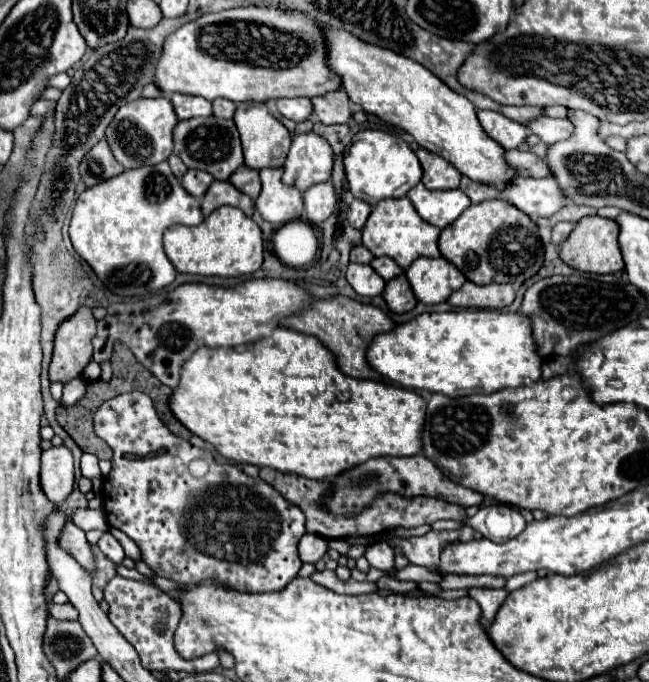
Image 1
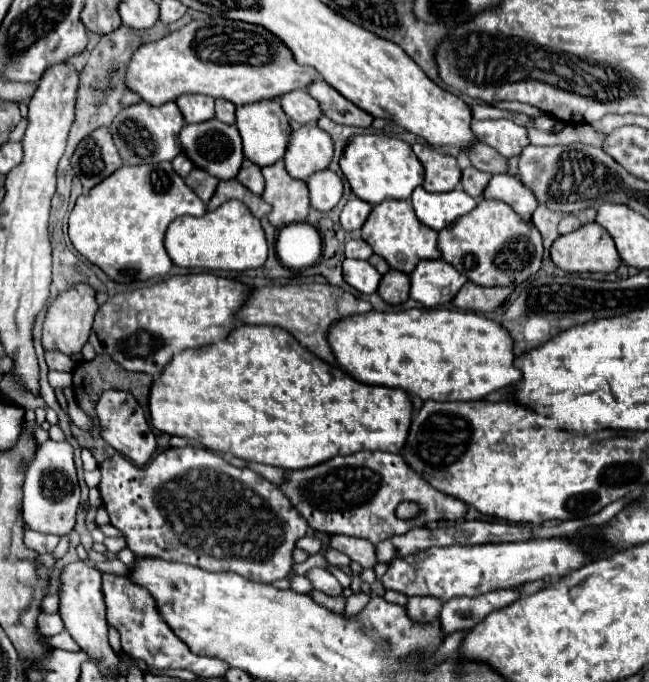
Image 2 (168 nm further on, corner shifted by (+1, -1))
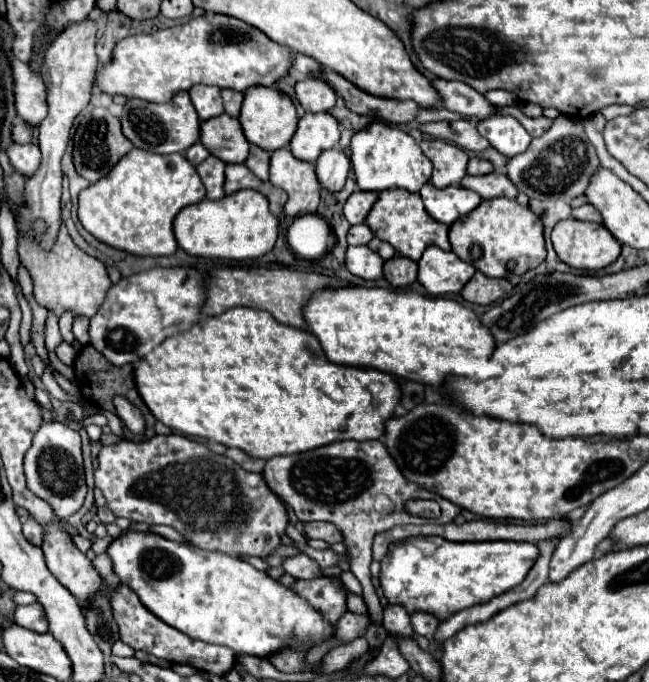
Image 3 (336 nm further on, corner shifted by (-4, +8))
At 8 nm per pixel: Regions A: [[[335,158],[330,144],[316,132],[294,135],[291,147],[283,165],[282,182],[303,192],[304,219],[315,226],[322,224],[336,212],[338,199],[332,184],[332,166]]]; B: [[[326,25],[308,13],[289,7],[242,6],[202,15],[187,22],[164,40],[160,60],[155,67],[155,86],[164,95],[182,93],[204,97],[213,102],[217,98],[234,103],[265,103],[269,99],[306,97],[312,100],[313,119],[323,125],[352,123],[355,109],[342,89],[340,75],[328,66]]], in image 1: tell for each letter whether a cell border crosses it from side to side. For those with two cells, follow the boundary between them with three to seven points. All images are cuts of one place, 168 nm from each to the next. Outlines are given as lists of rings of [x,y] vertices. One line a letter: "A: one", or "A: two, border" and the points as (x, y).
A: two, border (331, 181), (312, 184), (303, 192)
B: two, border (341, 88), (325, 92), (320, 96), (314, 96), (311, 99)

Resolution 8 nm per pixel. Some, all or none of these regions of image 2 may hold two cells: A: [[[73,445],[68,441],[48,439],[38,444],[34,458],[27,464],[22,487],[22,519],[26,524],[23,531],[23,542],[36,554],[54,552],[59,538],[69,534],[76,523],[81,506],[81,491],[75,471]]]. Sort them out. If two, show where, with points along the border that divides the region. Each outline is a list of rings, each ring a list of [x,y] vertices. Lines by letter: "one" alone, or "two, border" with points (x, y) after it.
A: two, border (26, 527), (28, 526), (40, 532), (53, 533), (59, 537)

